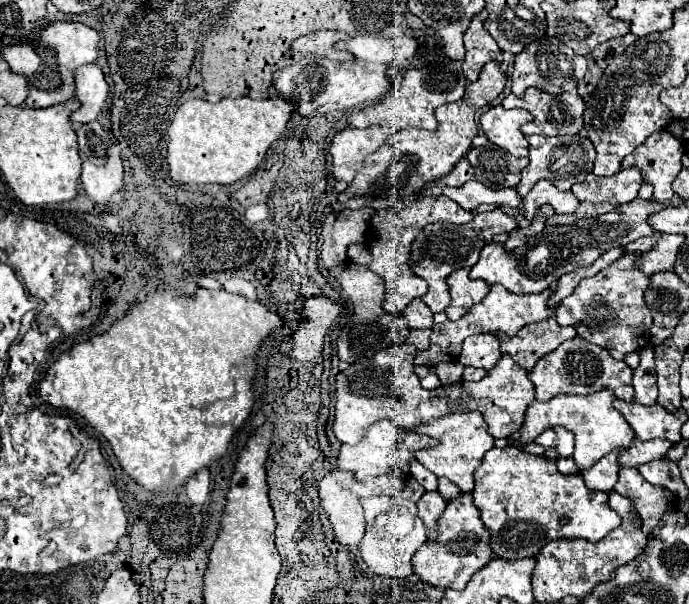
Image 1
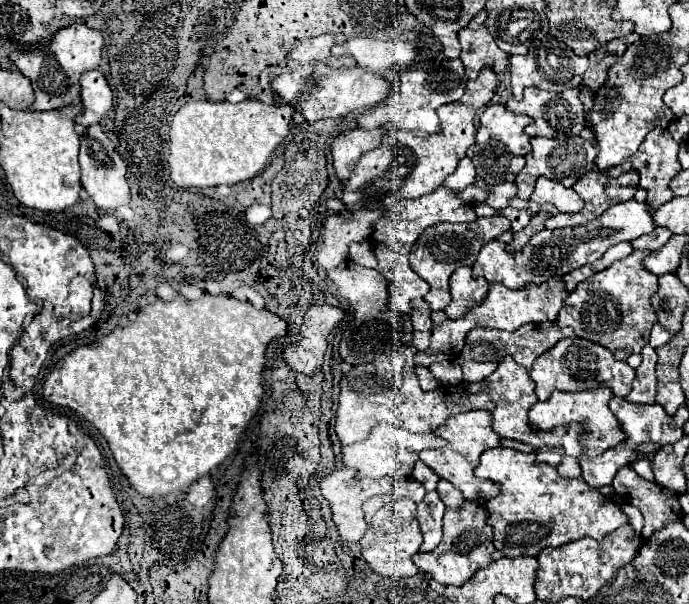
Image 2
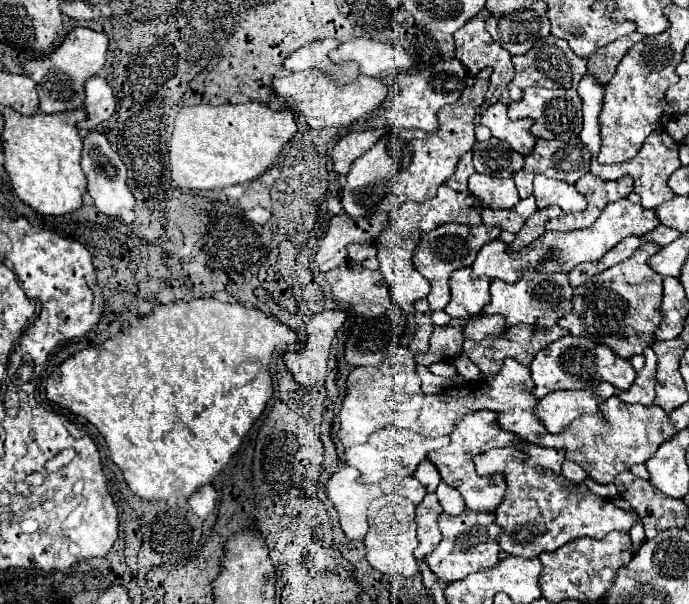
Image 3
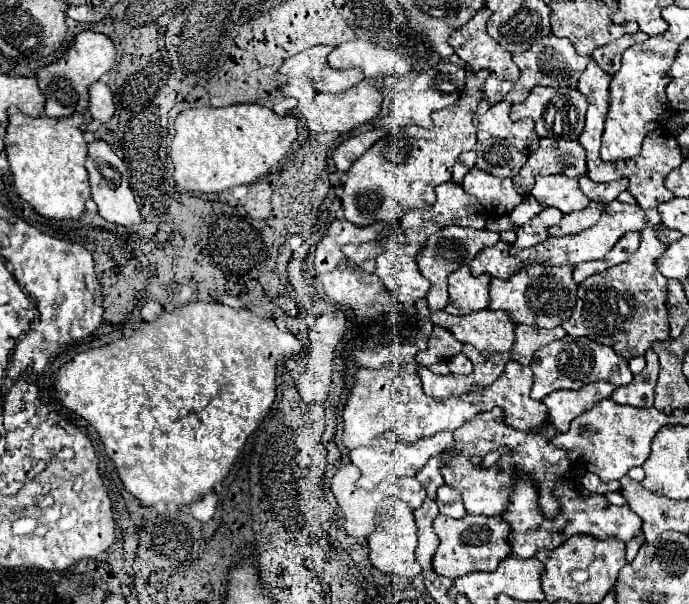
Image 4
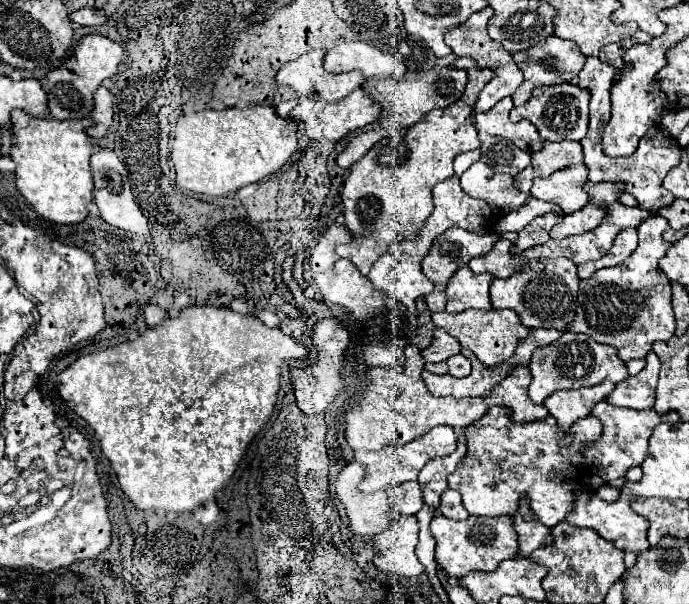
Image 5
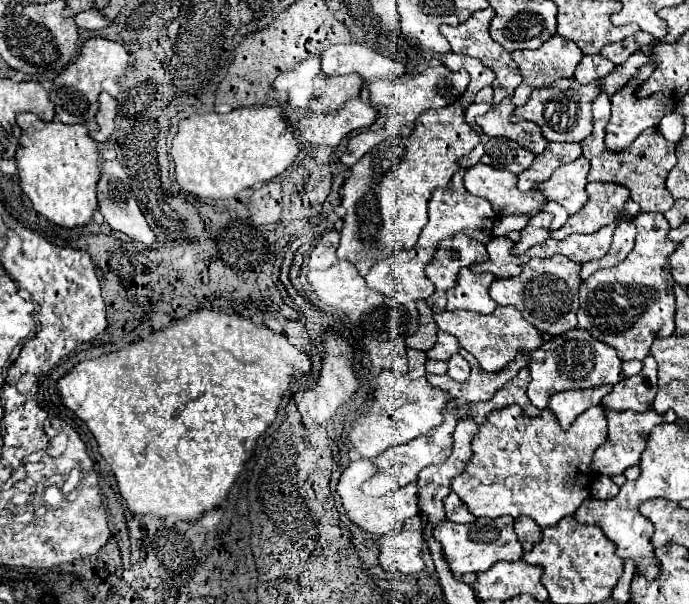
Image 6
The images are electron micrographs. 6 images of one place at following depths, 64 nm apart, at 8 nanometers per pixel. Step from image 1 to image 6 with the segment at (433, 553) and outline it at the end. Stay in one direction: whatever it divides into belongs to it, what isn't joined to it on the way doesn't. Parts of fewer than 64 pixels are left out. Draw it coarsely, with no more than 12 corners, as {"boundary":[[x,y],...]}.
{"boundary":[[514,518],[444,520],[434,536],[456,576],[516,562]]}

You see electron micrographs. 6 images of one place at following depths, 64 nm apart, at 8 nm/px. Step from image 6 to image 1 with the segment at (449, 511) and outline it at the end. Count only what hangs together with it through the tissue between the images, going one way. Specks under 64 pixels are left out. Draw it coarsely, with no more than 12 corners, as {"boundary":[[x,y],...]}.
{"boundary":[[444,478],[438,480],[438,492],[446,502],[462,496],[460,488]]}

